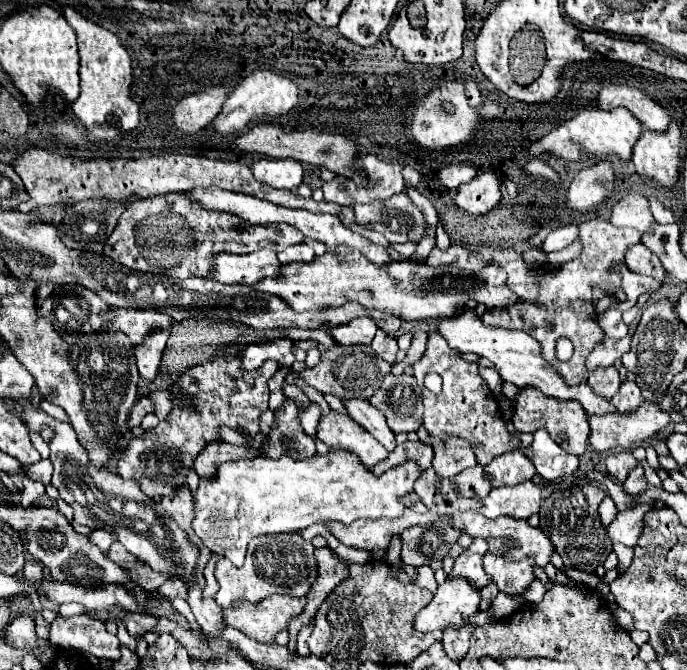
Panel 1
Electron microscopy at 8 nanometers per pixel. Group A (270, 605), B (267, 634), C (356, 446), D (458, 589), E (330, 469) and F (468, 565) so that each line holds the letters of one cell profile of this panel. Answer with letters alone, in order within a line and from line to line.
A B
C
D
E
F

